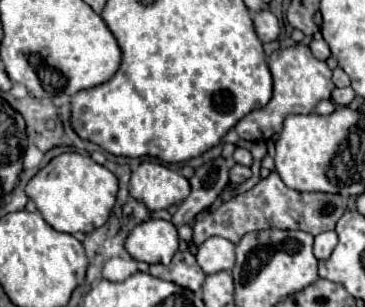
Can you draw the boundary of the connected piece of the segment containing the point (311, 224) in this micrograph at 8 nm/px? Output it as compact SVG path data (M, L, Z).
M271 172L265 180L259 180L251 190L233 196L215 210L203 210L195 216L193 224L193 244L201 246L211 236L221 236L237 244L245 234L269 228L281 230L305 230L313 236L335 230L339 216L347 210L347 198L341 194L321 194L321 192L297 192L279 180L277 172Z

